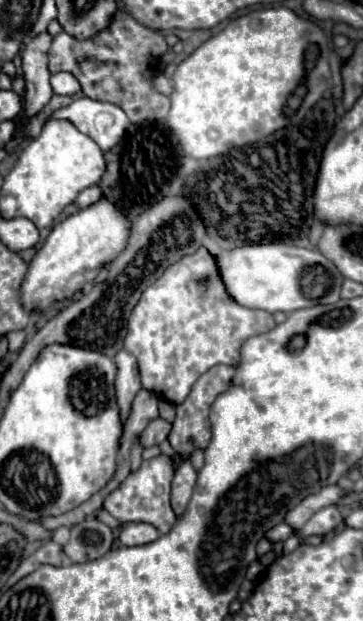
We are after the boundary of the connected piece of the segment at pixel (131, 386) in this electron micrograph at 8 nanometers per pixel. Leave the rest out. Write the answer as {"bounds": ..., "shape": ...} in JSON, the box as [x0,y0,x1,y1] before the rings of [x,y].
{"bounds":[113,351,141,423],"shape":[[[119,351],[113,357],[113,361],[115,361],[115,367],[117,367],[117,375],[115,375],[115,399],[117,399],[121,423],[125,423],[127,417],[129,417],[129,413],[131,413],[133,397],[141,389],[139,367],[137,367],[137,359],[131,353],[127,353],[127,351]]]}

